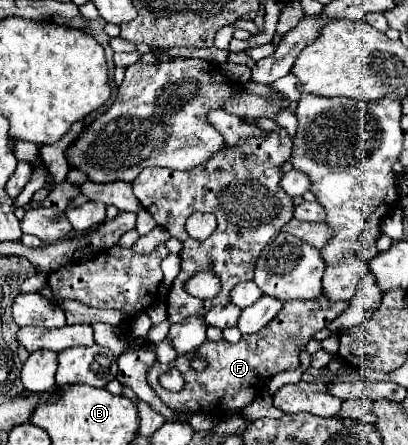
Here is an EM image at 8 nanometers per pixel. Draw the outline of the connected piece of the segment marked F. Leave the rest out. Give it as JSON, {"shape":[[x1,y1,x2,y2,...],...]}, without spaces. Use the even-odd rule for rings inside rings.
{"shape":[[324,297,314,301,286,301,280,313,258,333,242,335,242,339,234,345,228,341,204,341,192,355,188,353,178,357,172,365,156,363,148,373,148,381,156,395,178,415,178,419,182,419,184,411,192,411,190,407,194,407,194,411,204,411,206,415,214,415,214,419,222,421,230,415,230,411,250,405,264,391,264,381,268,381,272,375,300,367,298,355,306,349,312,335,332,323,346,307,348,303,328,303],[194,359,204,359,208,363,206,369,194,371,190,365],[164,369,178,369,182,373,182,391,174,393,160,385,160,375]]}

